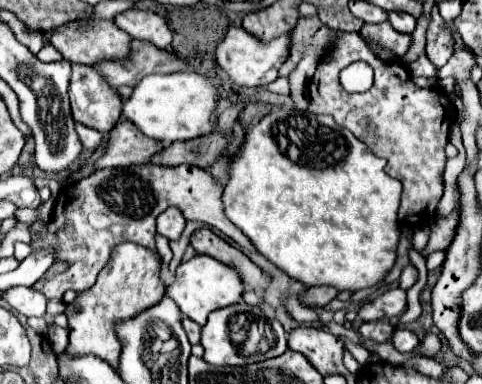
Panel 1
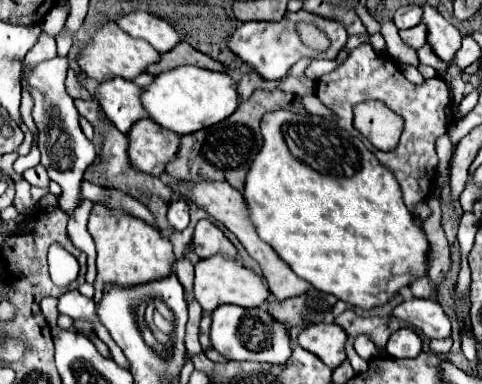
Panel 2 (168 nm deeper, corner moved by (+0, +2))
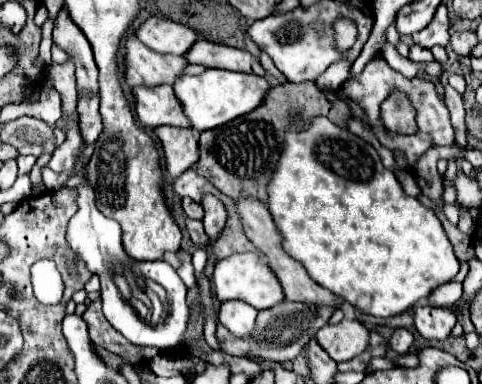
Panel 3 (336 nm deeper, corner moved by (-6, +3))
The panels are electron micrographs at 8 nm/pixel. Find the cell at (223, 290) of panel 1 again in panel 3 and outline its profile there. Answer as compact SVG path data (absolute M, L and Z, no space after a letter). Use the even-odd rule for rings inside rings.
M234 254L216 262L212 272L212 292L220 302L242 300L252 304L256 310L266 310L284 300L284 292L276 276L270 274L268 264L264 264L258 254Z

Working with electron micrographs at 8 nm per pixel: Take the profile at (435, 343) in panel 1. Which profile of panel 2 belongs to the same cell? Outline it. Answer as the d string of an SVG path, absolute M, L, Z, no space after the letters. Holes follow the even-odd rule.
M410 299L394 309L394 317L420 329L428 339L450 337L450 319L438 301Z

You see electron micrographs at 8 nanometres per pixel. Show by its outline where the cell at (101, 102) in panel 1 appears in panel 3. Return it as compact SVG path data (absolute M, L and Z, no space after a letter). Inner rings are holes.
M162 84L154 88L132 88L134 96L134 112L142 126L156 128L156 126L190 126L188 120L182 116L182 108L174 100L172 86Z

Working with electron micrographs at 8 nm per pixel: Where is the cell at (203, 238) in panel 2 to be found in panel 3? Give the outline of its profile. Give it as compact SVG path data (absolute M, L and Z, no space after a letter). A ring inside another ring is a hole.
M204 196L202 200L202 208L204 208L204 230L210 238L210 242L216 242L224 230L224 222L226 222L226 210L222 206L222 202L214 196Z

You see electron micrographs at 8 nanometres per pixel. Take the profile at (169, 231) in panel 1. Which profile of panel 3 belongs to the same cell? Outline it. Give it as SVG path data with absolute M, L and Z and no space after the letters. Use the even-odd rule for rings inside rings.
M182 198L182 208L186 212L188 218L194 218L194 220L202 220L204 216L204 210L200 204L196 204L192 198Z

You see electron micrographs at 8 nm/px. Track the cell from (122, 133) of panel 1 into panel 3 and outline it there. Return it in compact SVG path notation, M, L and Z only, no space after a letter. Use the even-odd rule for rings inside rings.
M158 126L154 128L154 134L162 144L168 176L178 178L182 172L198 162L198 140L192 128Z

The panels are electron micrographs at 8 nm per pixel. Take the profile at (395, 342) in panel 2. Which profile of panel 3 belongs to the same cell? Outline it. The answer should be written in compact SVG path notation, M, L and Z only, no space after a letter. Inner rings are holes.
M396 328L396 330L392 332L392 338L388 340L388 344L390 344L390 348L392 348L394 352L406 354L406 352L410 350L410 346L414 344L414 336L412 336L412 332L406 330L406 328Z

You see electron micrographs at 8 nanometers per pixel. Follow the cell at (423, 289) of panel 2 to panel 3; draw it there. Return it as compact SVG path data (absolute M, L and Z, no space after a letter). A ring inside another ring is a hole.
M448 282L432 290L428 296L430 306L454 306L462 296L462 284L458 282Z

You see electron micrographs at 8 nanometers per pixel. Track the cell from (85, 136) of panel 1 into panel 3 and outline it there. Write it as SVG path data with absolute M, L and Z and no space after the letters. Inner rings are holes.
M90 96L90 100L78 98L78 114L80 114L80 132L86 144L96 142L102 132L102 116L98 112L98 96Z

